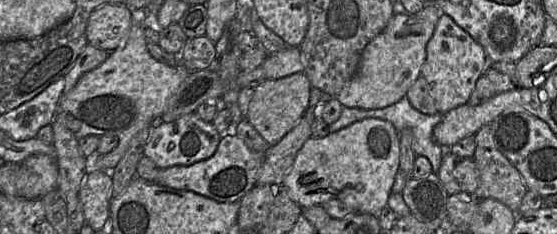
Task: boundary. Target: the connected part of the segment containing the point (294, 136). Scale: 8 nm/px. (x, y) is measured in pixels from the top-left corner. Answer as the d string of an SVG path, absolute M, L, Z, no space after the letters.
M309 106L298 124L264 155L264 162L257 185L282 184L292 168L296 155L312 137L315 112Z

